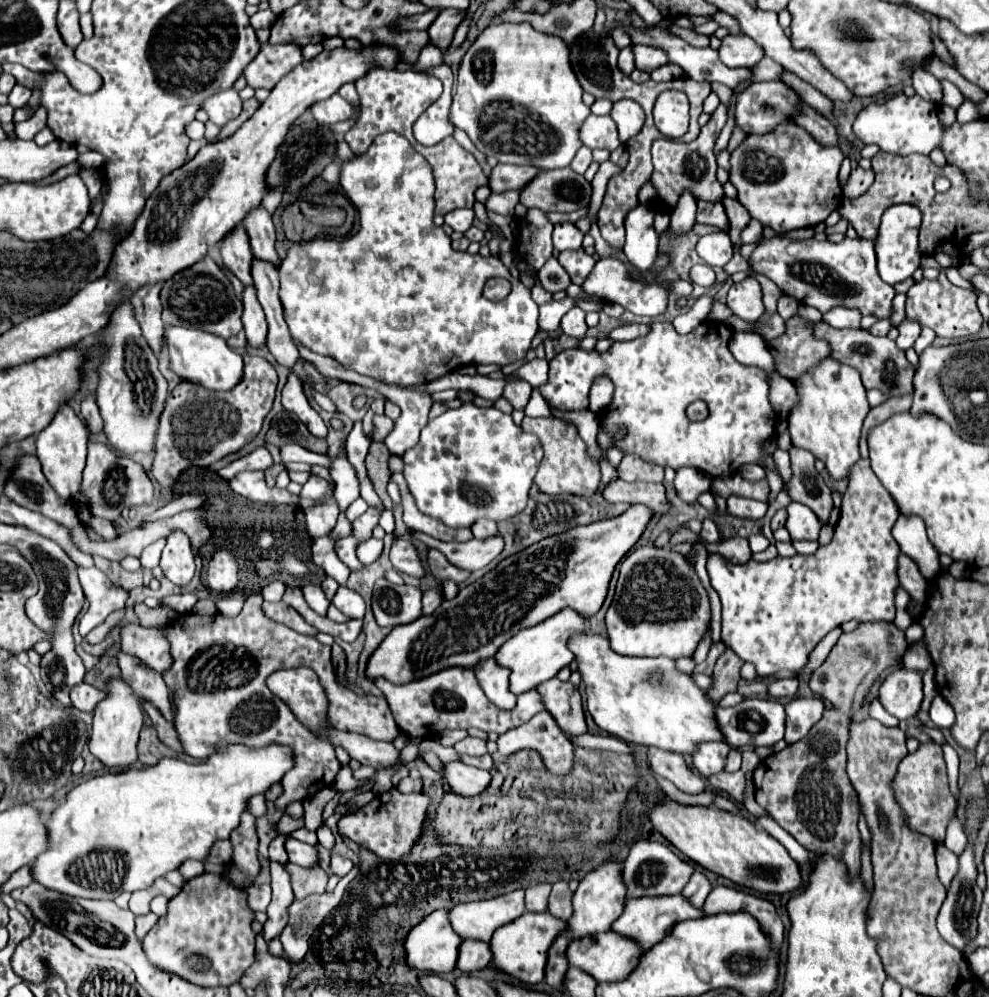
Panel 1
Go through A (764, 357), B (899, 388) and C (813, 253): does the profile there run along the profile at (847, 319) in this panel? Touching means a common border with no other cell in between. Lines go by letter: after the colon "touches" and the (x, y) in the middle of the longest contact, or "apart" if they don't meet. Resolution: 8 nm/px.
A: apart
B: touches (839, 328)
C: touches (845, 305)

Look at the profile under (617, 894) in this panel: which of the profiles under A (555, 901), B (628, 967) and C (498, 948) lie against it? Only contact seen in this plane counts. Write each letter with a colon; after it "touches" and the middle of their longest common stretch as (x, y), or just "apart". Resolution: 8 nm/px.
A: touches (572, 906)
B: touches (592, 935)
C: touches (567, 927)

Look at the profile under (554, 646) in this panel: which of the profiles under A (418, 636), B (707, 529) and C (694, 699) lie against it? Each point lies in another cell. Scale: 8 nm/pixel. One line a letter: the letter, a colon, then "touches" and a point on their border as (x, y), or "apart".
A: touches (542, 621)
B: apart
C: touches (569, 643)

